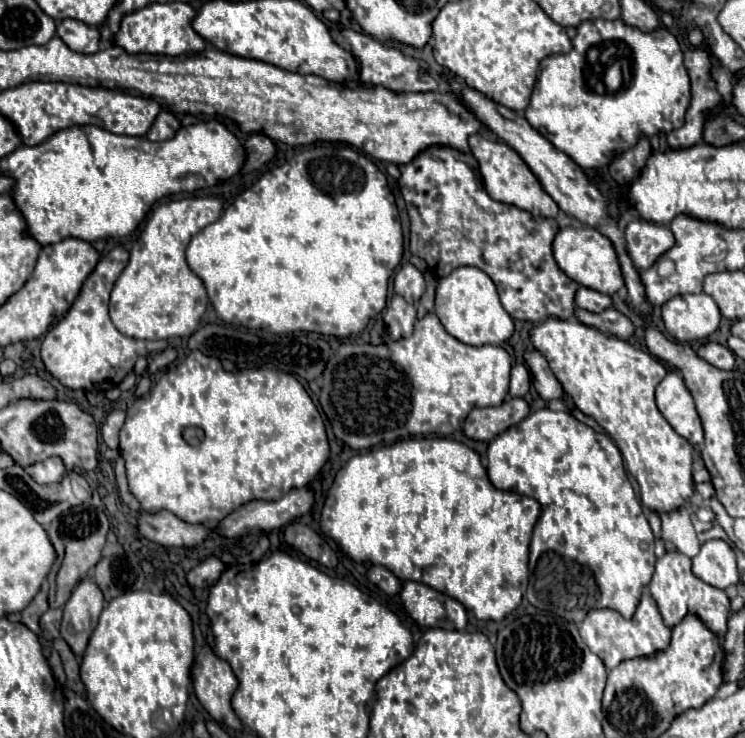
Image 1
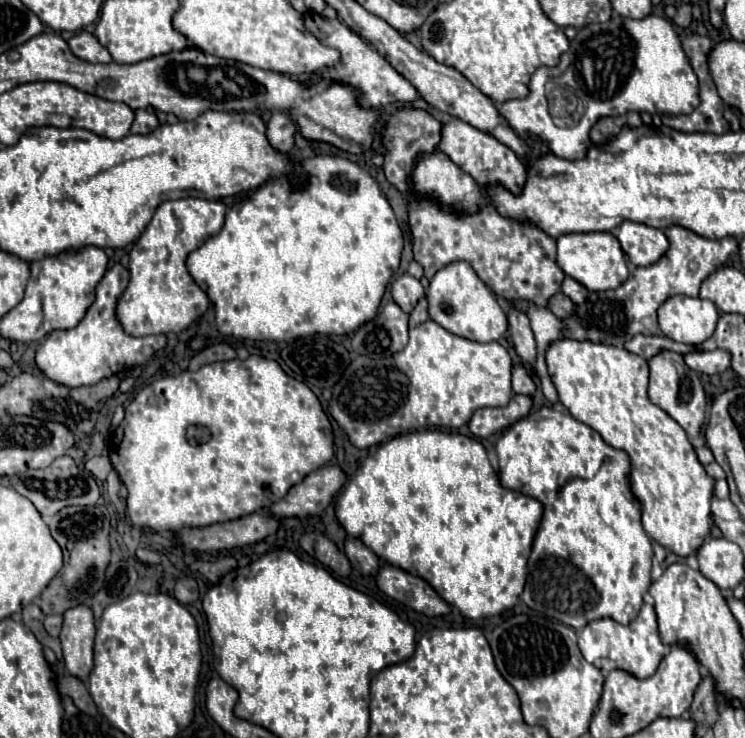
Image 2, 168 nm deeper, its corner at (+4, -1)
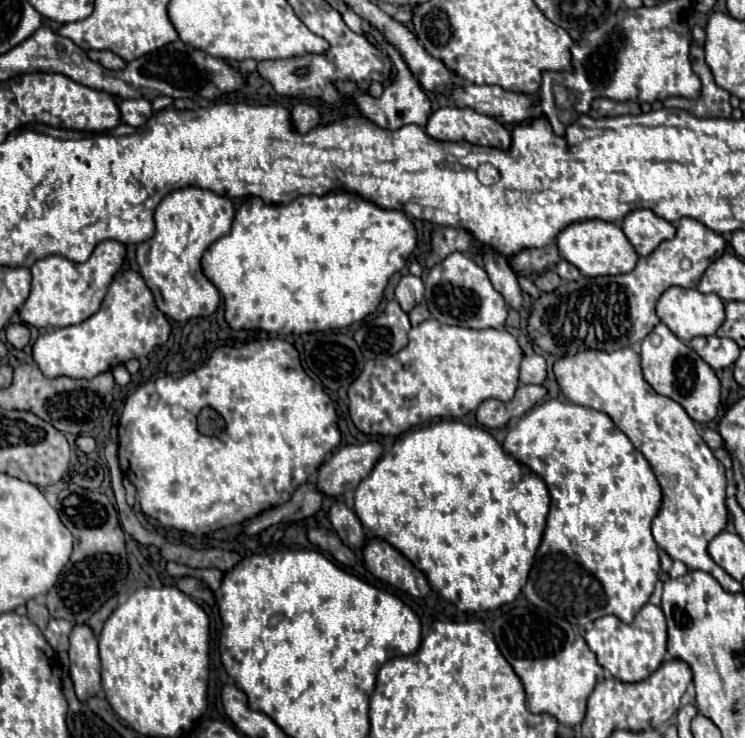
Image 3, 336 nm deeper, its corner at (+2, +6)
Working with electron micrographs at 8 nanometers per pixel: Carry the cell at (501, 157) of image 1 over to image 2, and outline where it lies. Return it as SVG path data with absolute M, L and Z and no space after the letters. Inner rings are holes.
M451 118L449 122L443 124L441 128L441 140L437 144L441 152L445 152L455 164L465 168L481 186L493 186L495 182L505 186L509 192L519 194L525 180L527 180L527 168L525 162L505 144L497 142L491 134L481 132L479 128L463 122L461 118Z

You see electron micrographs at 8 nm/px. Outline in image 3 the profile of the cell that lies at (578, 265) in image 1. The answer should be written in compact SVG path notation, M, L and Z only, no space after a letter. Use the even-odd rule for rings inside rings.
M599 219L579 221L565 227L557 235L557 245L559 245L559 255L571 265L575 265L585 277L629 273L637 263L637 253L635 249L631 249L631 243L627 241L621 227L617 227L615 223L599 221Z

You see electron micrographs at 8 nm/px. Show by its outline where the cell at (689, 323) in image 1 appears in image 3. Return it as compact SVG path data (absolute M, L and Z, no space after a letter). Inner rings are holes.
M669 287L657 301L657 315L661 323L665 323L683 343L691 341L693 337L715 335L715 331L725 319L723 301L715 297L715 293L705 295L697 289L685 289L685 287Z

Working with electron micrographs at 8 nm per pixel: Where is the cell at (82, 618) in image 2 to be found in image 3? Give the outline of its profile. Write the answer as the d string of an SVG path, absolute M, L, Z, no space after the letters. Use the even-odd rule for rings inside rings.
M75 623L69 643L71 679L79 701L85 701L89 695L95 695L101 689L97 637L87 623Z

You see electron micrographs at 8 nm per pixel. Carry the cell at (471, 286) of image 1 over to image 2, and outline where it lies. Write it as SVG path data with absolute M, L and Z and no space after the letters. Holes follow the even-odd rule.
M459 260L441 268L429 282L427 288L429 318L443 326L447 332L463 336L475 342L493 342L499 340L507 330L507 316L499 306L495 294L479 280L473 268Z

